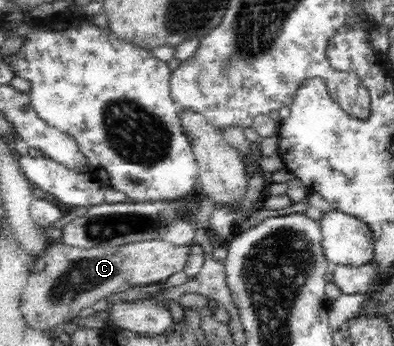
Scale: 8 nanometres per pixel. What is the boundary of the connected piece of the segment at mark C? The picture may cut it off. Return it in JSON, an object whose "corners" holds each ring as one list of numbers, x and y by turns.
{"corners":[[161,238,147,241,124,243,115,247,71,247,60,241,52,241,41,255,45,261,43,271,31,271,21,296,21,313,27,327,35,330,56,329,61,323,72,321,80,312,88,312,91,307,108,293,148,283,163,282,173,273,183,271,191,255,191,244,185,246,167,243]]}

